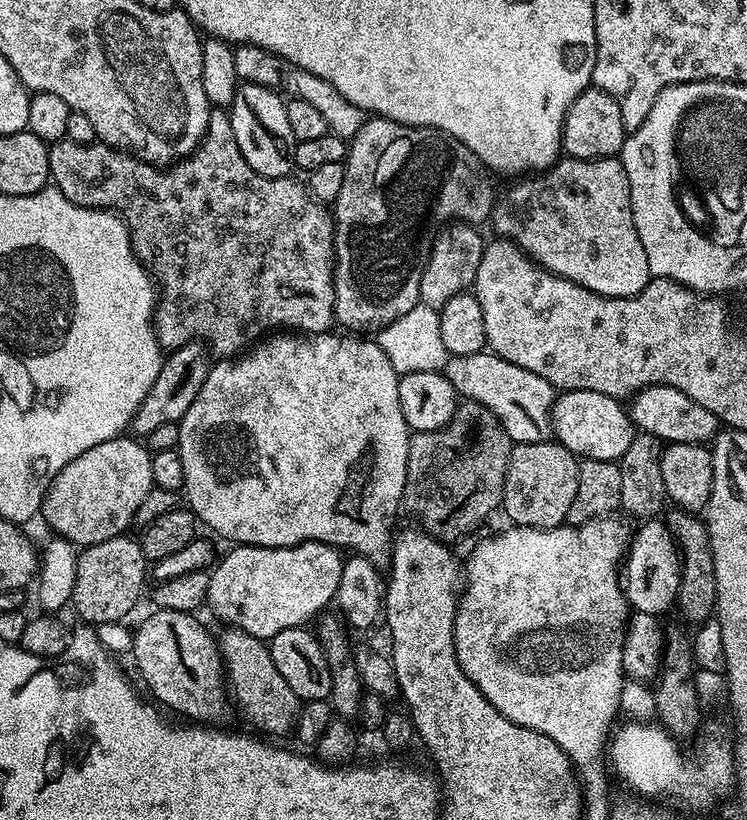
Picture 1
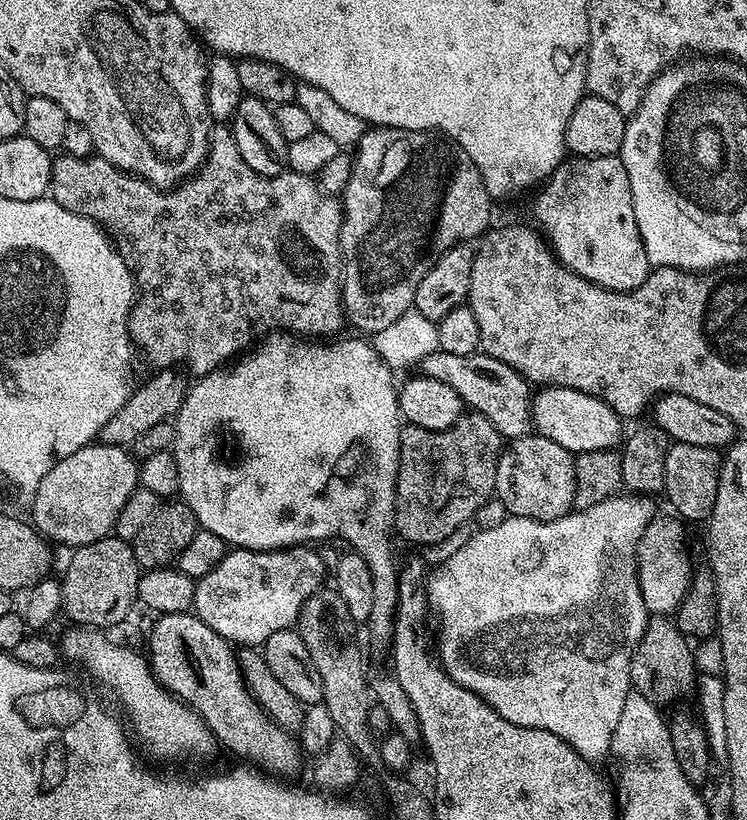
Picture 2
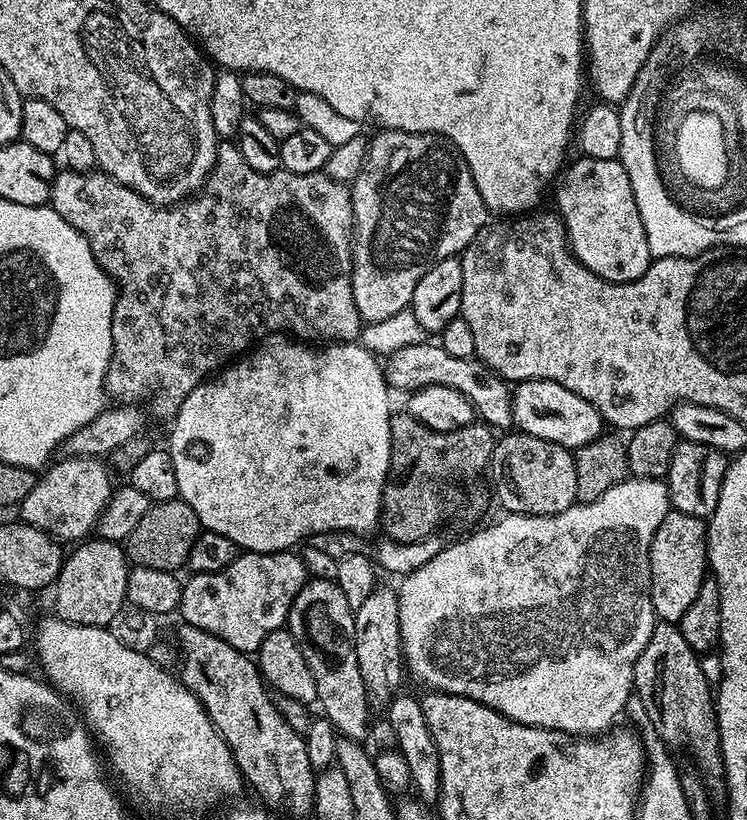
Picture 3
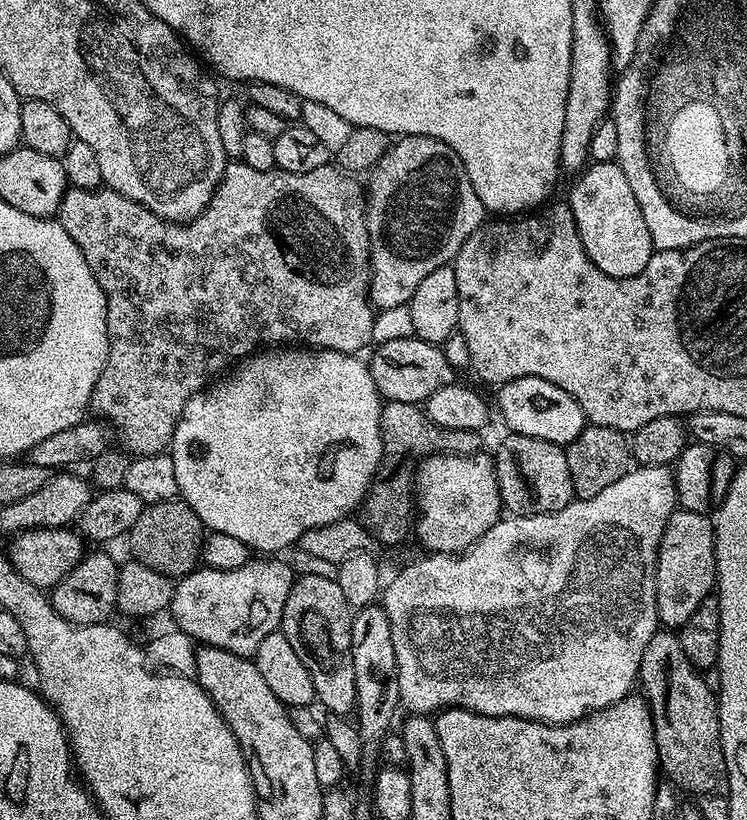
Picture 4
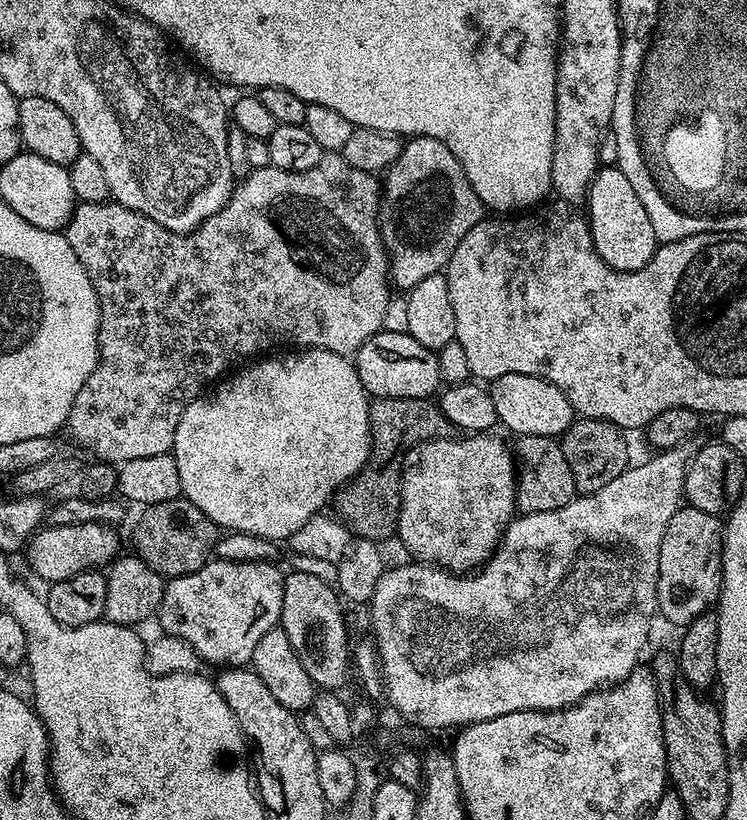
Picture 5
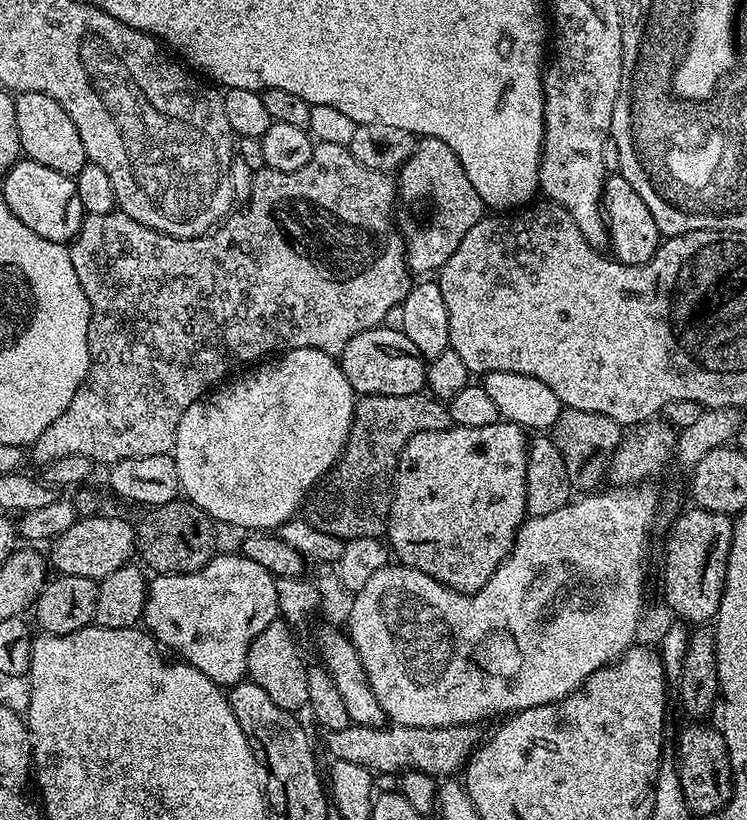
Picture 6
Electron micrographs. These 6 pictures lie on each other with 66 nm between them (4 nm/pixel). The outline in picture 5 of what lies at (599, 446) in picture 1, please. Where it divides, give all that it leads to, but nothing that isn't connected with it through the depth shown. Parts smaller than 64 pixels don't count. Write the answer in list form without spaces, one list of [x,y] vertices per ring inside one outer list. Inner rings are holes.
[[[502,374],[502,378],[491,381],[490,391],[494,398],[497,421],[510,431],[522,436],[550,436],[559,438],[572,425],[574,413],[566,394],[542,378],[530,374]]]

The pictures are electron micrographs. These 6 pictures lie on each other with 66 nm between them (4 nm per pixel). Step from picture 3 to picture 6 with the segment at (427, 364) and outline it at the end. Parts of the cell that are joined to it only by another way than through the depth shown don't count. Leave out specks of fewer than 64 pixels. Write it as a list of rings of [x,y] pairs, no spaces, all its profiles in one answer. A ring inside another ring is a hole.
[[[377,326],[354,334],[340,351],[338,363],[352,391],[361,397],[423,393],[426,388],[426,361],[414,342],[398,329]]]

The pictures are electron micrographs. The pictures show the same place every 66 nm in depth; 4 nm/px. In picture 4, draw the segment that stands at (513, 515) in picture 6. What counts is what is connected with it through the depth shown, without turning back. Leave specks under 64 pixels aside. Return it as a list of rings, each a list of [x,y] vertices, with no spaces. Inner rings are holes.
[[[429,454],[414,468],[414,536],[429,553],[467,552],[501,519],[502,505],[491,455]]]

